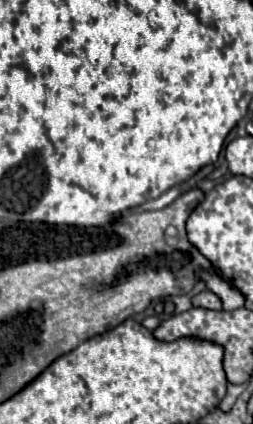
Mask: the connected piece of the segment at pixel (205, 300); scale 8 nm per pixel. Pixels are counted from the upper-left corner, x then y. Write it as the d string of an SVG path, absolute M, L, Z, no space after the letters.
M202 291L192 299L194 307L204 307L204 309L222 309L220 299L212 291Z

